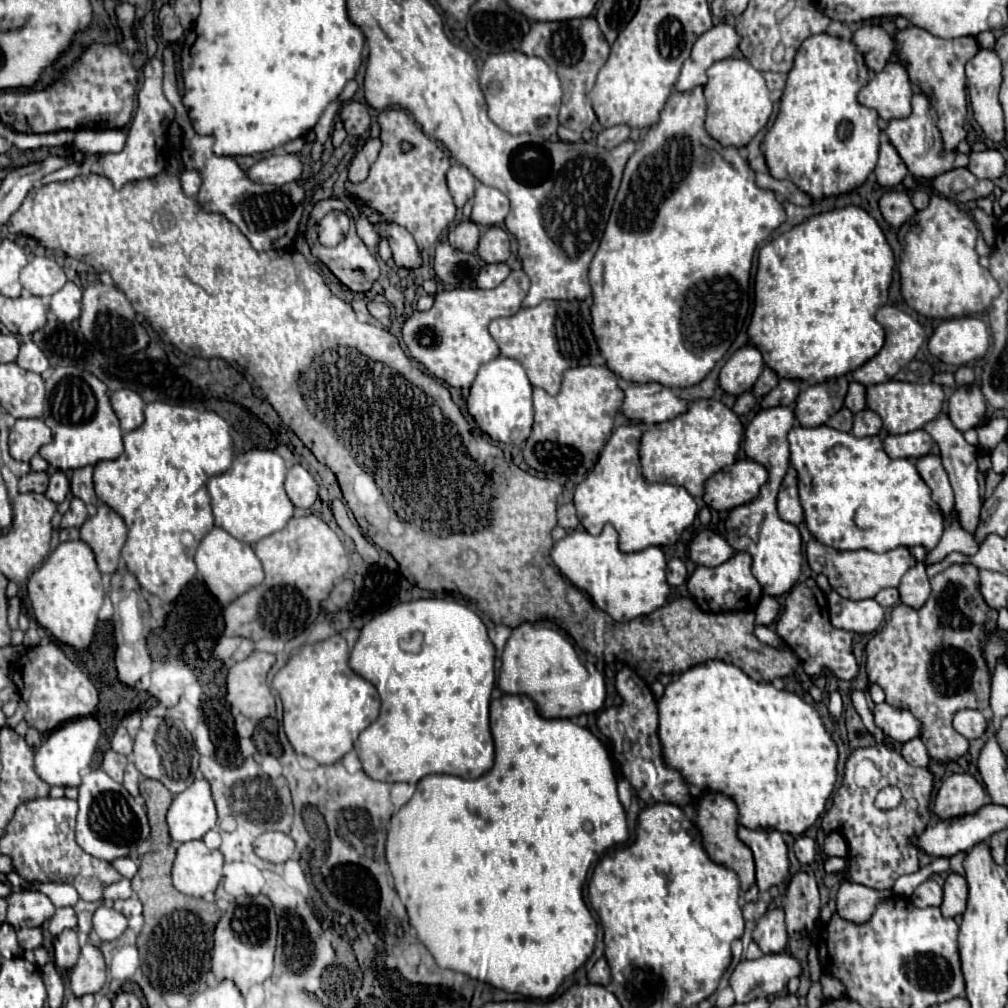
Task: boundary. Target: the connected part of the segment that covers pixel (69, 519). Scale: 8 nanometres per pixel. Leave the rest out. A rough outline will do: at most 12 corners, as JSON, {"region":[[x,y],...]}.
{"region":[[74,497],[60,527],[80,527],[86,521],[84,501]]}

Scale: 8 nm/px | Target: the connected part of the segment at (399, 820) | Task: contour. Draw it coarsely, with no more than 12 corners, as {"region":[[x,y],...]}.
{"region":[[490,703],[496,765],[386,837],[440,967],[548,999],[628,840],[602,741]]}

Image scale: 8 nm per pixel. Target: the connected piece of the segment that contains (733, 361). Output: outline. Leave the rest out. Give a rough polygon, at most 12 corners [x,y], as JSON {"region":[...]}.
{"region":[[740,347],[722,367],[720,387],[738,397],[762,369],[758,347]]}

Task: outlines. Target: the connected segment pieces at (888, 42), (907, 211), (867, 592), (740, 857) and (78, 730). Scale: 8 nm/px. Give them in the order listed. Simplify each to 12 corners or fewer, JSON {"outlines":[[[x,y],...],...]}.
{"outlines":[[[878,25],[860,27],[852,41],[868,67],[884,69],[894,39]],[[906,191],[884,193],[880,211],[894,227],[916,213]],[[814,537],[806,557],[846,599],[896,587],[916,565],[908,547],[828,551]],[[720,793],[696,805],[712,861],[754,885],[754,859],[738,835],[736,803]],[[80,717],[52,731],[36,751],[36,773],[78,787],[100,723]]]}

